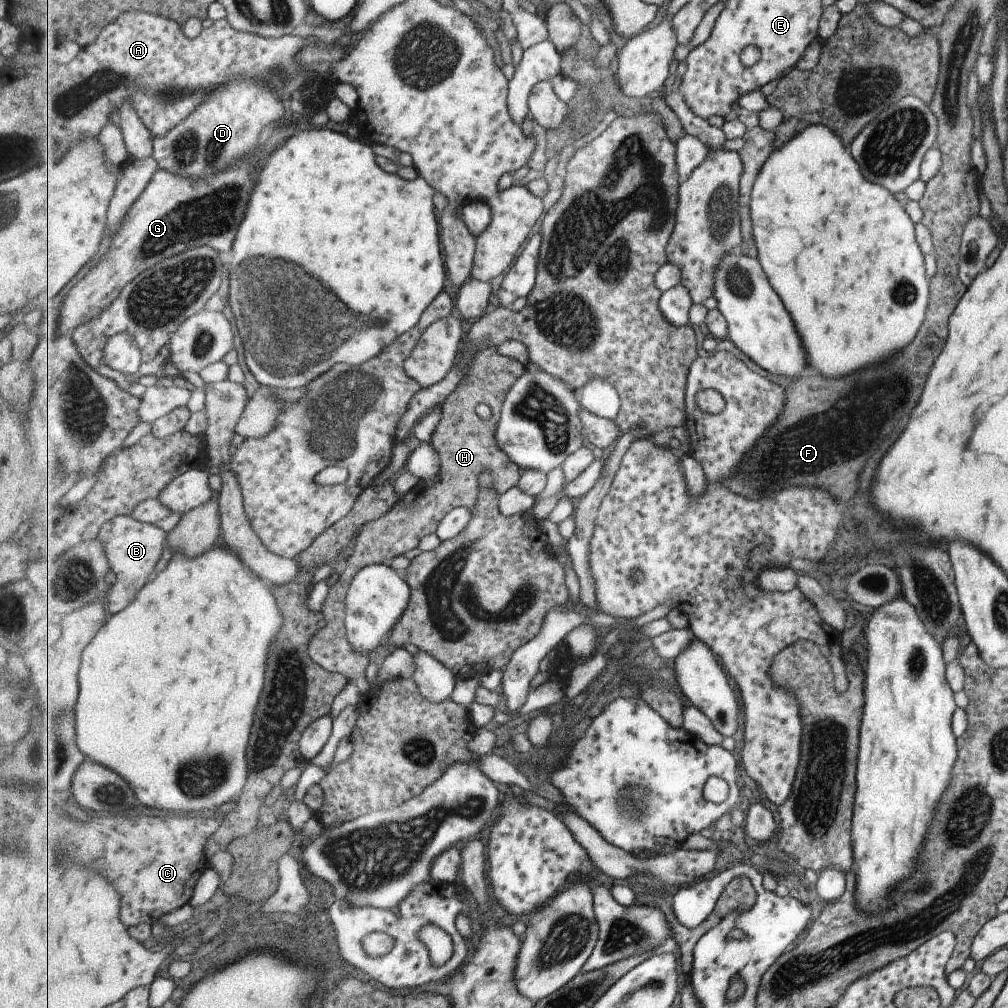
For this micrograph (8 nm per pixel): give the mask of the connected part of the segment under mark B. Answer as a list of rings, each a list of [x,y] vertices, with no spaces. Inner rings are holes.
[[[119,514],[113,520],[105,521],[96,539],[103,544],[109,569],[115,574],[115,582],[107,594],[108,610],[114,615],[131,605],[140,590],[155,576],[157,564],[168,544],[168,532],[153,523],[141,522],[132,515]]]

